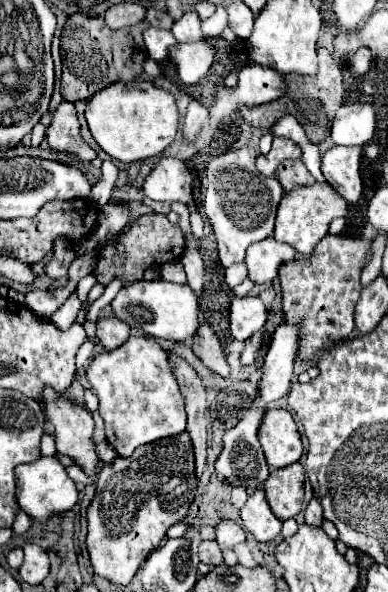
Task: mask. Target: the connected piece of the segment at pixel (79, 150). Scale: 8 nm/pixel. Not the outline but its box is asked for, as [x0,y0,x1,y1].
[47,100,97,162]

